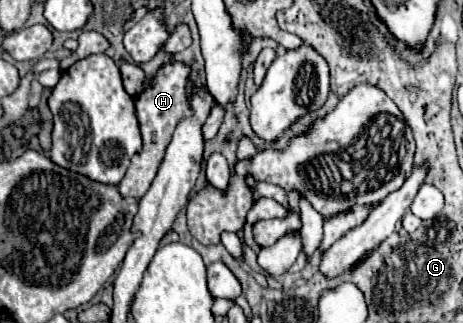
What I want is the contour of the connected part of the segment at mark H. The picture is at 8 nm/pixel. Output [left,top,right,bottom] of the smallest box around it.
[120,60,194,198]

